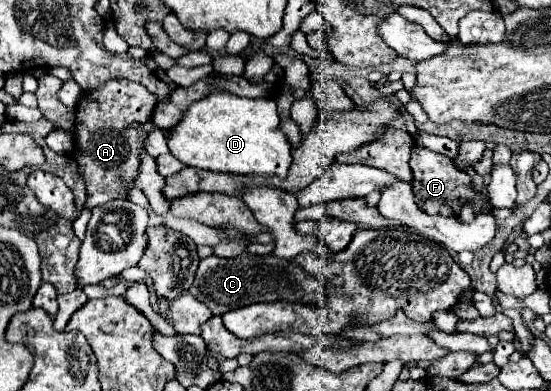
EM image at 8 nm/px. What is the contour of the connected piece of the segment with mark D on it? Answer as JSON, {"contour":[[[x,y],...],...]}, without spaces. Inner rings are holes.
{"contour":[[[213,92],[207,98],[193,102],[183,112],[181,120],[173,128],[163,130],[163,134],[167,136],[169,152],[185,166],[193,166],[193,168],[229,172],[229,174],[269,174],[269,176],[285,178],[293,162],[291,144],[279,128],[279,114],[273,98],[241,98],[229,92]]]}

